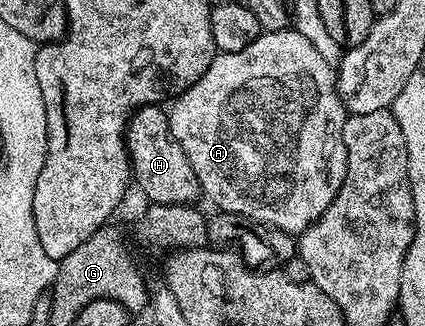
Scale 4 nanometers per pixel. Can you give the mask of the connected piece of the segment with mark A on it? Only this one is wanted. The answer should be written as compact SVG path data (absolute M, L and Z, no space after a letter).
M294 27L270 32L263 31L255 41L248 43L248 47L244 47L244 51L215 52L208 71L204 71L204 75L200 75L200 79L195 85L177 94L173 98L174 106L169 106L168 109L170 130L176 143L180 143L180 147L184 147L184 155L188 155L188 163L192 163L192 171L196 171L196 179L202 188L202 197L205 200L210 200L215 205L213 207L215 210L223 213L239 213L249 221L259 221L261 225L270 229L279 229L295 235L302 234L313 221L320 219L320 215L324 215L324 211L328 211L332 199L336 199L346 174L344 123L348 112L338 94L337 81L335 66L326 63L323 56L320 55L320 51Z

